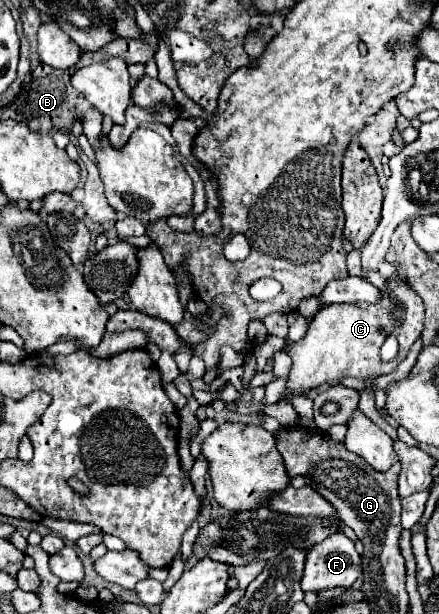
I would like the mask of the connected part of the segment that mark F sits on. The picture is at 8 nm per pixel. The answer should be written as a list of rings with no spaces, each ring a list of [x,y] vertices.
[[[342,532],[328,536],[324,542],[314,544],[306,554],[304,574],[302,574],[302,590],[330,590],[330,588],[350,588],[358,576],[362,574],[360,554],[354,548],[354,542],[346,538]]]

